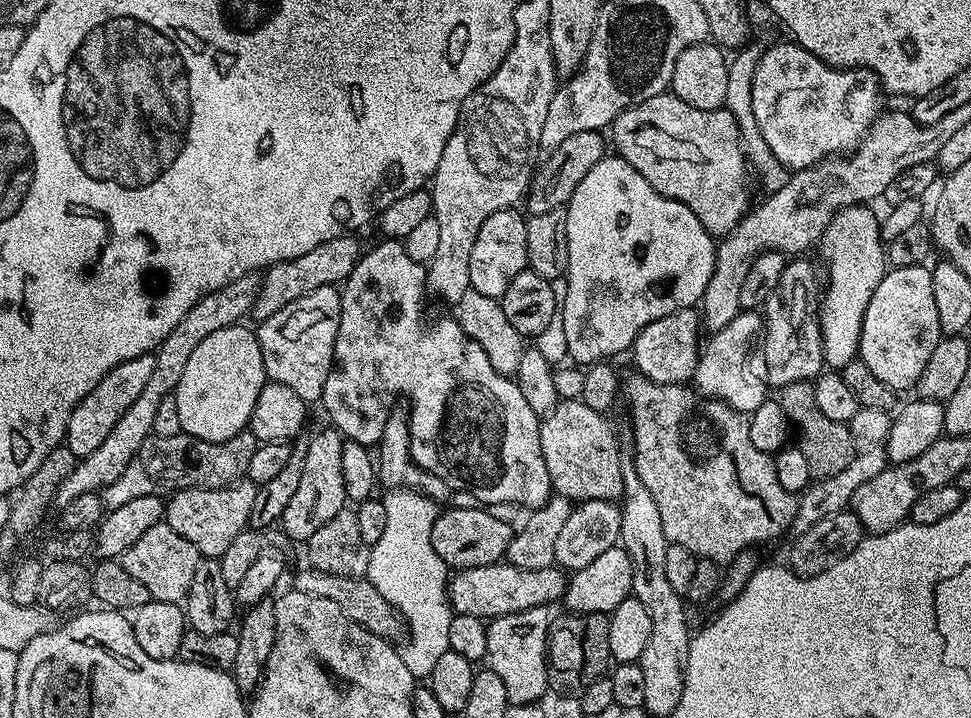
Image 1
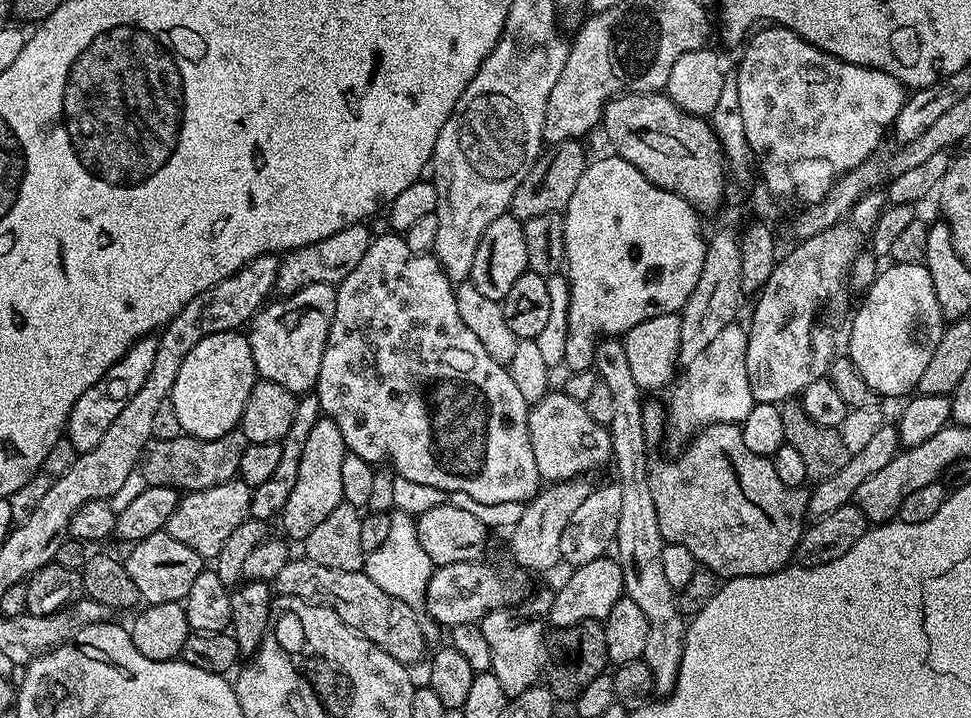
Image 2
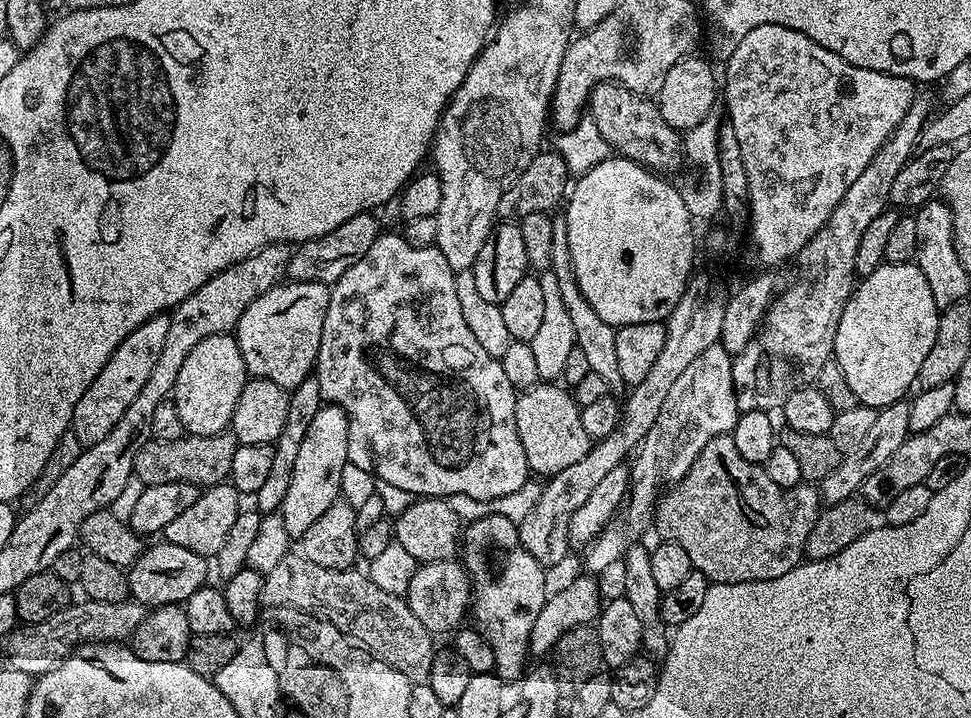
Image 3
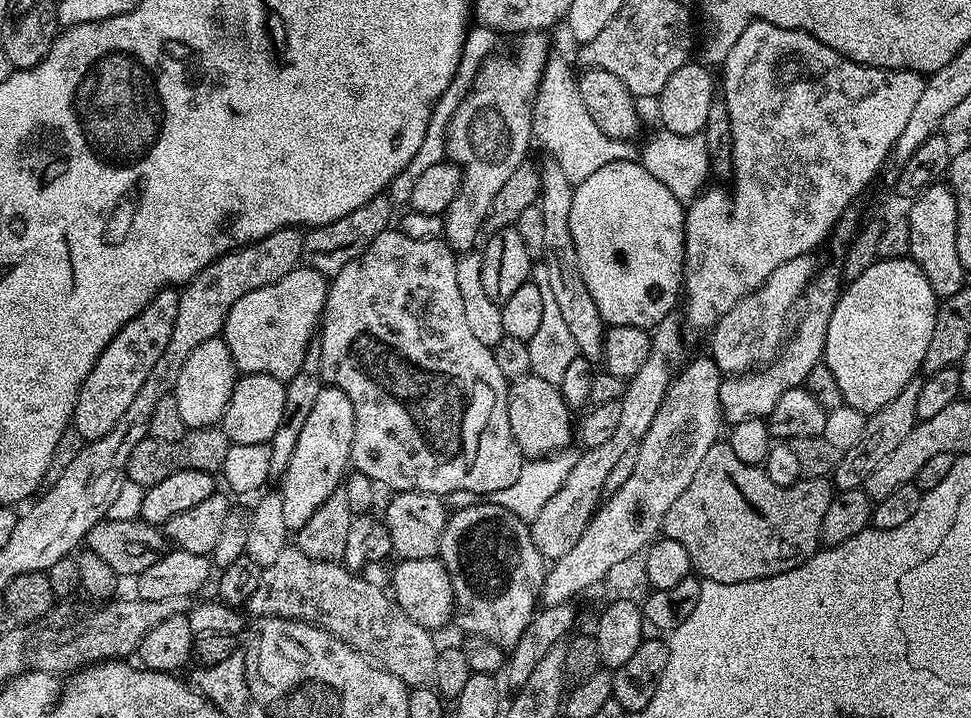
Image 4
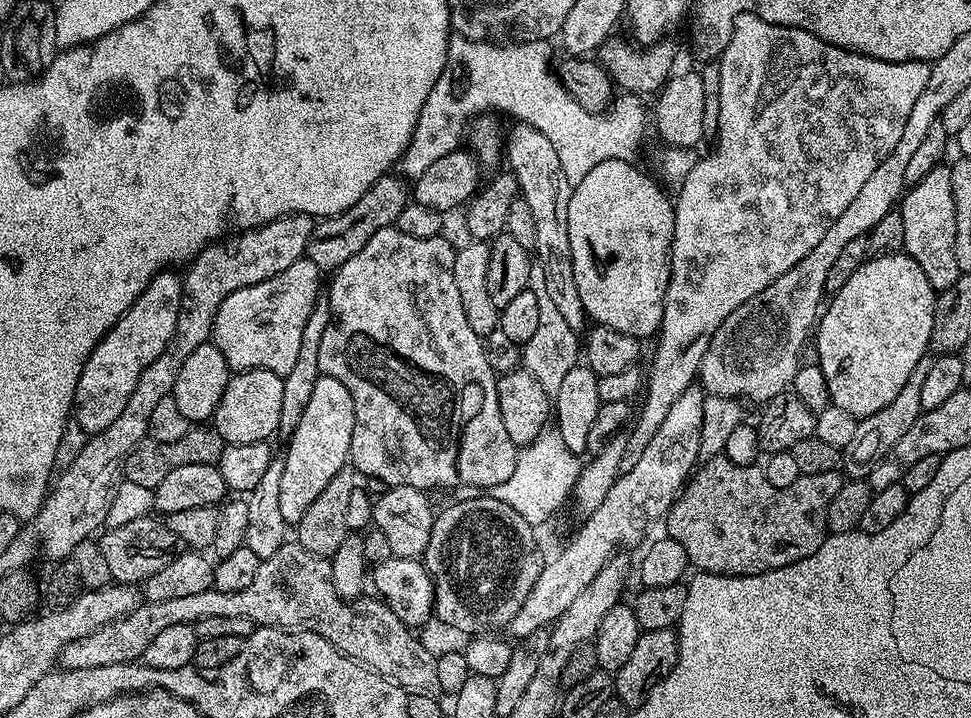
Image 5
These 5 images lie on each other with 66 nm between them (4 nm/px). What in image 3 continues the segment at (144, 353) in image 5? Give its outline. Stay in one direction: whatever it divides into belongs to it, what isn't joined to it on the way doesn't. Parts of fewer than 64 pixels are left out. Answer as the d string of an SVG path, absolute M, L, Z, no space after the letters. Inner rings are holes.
M167 315L151 316L149 320L142 322L142 326L138 326L138 330L122 338L118 350L110 354L106 366L102 366L100 373L87 384L86 394L82 394L82 398L78 398L74 406L70 423L70 430L78 438L81 446L102 442L102 438L106 438L106 434L110 434L110 430L118 426L118 418L126 414L126 406L134 402L138 390L142 390L146 378L150 378L150 370L154 370L154 365L158 363L169 330L170 322Z

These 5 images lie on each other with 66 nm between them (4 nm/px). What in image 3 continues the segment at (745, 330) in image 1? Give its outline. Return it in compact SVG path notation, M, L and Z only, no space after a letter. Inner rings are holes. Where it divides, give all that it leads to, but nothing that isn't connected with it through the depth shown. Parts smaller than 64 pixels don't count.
M717 343L702 350L702 354L698 354L698 358L694 358L694 362L686 366L685 372L679 378L674 378L674 386L670 386L670 394L666 394L666 402L662 402L662 410L654 421L654 426L650 426L650 434L646 434L646 438L635 453L636 462L633 461L630 466L630 491L626 497L626 513L628 512L630 527L640 528L643 524L653 523L656 501L660 499L662 489L676 484L686 475L690 466L694 466L698 454L702 454L706 442L710 442L710 438L731 433L736 424L737 415L732 360L729 353Z

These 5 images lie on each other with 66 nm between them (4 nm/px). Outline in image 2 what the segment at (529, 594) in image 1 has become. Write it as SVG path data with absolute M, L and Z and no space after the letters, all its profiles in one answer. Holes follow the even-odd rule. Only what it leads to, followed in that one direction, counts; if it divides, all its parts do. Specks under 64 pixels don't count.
M454 562L439 565L433 571L422 604L438 623L475 624L491 612L524 603L530 592L527 582L520 576L503 576L498 569L484 563Z

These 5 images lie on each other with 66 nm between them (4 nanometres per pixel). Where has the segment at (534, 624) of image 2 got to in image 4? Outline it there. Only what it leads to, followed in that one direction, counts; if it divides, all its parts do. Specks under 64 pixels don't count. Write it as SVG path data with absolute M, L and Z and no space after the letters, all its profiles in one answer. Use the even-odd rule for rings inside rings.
M491 502L472 503L476 504L468 504L449 515L440 539L438 559L452 583L454 624L461 628L461 633L481 636L499 648L511 650L538 611L544 591L546 561L534 546L532 529L522 517Z

